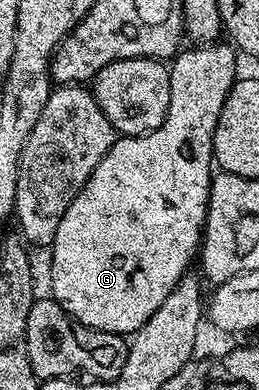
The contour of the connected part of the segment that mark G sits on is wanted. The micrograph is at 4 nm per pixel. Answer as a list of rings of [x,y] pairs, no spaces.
[[[207,42],[202,46],[191,46],[186,50],[180,51],[178,55],[170,61],[169,67],[171,69],[171,77],[169,78],[169,90],[171,97],[169,98],[169,110],[165,122],[161,126],[157,126],[157,130],[146,132],[143,136],[124,136],[120,135],[116,139],[115,144],[105,154],[105,158],[101,158],[101,162],[97,162],[97,166],[93,170],[93,174],[89,174],[89,182],[85,182],[85,186],[77,194],[77,198],[73,198],[73,202],[69,202],[69,210],[65,210],[65,218],[61,218],[61,226],[57,226],[57,234],[55,241],[49,245],[49,252],[51,252],[51,292],[50,295],[57,301],[60,306],[68,312],[77,322],[81,322],[90,328],[97,330],[105,330],[106,332],[117,332],[120,334],[134,334],[134,332],[141,326],[145,326],[145,322],[149,322],[149,318],[153,318],[153,314],[157,314],[157,306],[161,306],[161,302],[165,302],[165,298],[169,298],[169,294],[173,294],[173,286],[177,286],[177,282],[181,282],[183,276],[188,275],[189,269],[187,268],[198,257],[203,243],[203,230],[207,223],[207,203],[209,202],[209,190],[211,189],[211,178],[213,175],[213,134],[217,130],[217,118],[221,118],[221,106],[225,106],[225,98],[229,94],[229,90],[235,85],[237,73],[235,73],[235,56],[237,52],[230,43],[227,42]]]

